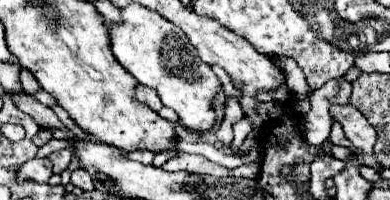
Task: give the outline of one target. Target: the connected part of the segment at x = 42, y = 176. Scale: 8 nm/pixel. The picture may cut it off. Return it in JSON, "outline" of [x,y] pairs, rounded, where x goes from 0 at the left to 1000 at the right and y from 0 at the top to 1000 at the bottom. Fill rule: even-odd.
{"outline":[[[87,785],[51,835],[46,895],[82,895],[97,915],[123,915],[133,875],[133,805],[123,785]]]}

